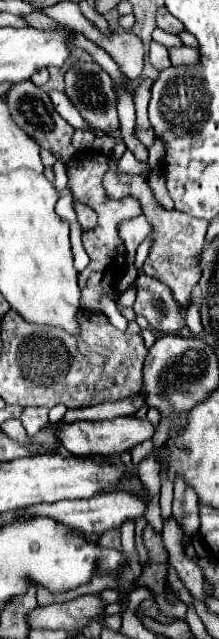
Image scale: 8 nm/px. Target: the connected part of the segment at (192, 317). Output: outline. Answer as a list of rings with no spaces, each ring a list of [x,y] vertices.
[[[194,300],[186,306],[186,322],[188,322],[190,332],[194,332],[194,336],[202,330],[202,324],[200,324],[200,312],[198,312],[198,306],[196,306]]]

